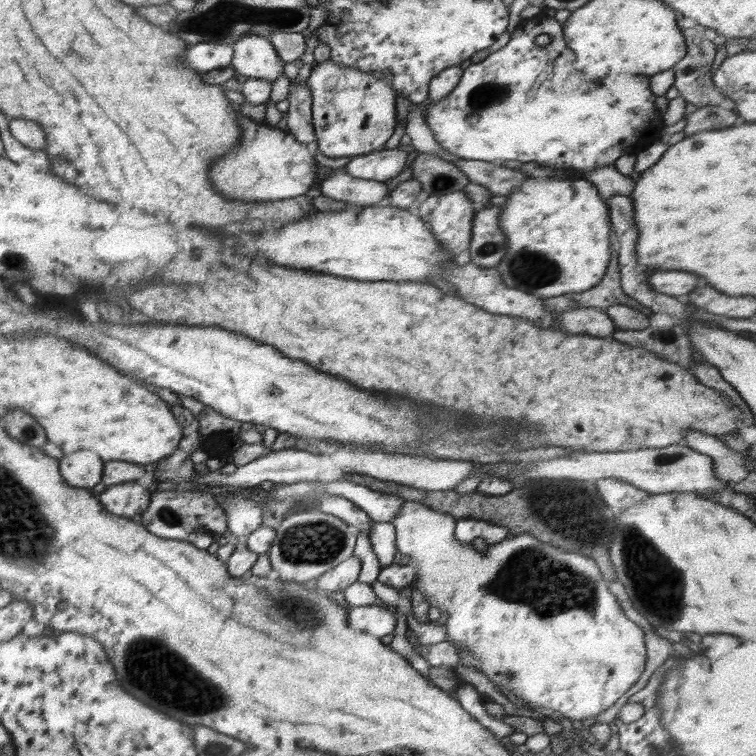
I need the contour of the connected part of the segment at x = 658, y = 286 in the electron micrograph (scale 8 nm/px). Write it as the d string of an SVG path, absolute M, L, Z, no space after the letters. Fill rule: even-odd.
M662 270L650 276L648 287L662 294L682 299L682 294L692 292L698 284L704 284L704 278L684 272L684 270Z

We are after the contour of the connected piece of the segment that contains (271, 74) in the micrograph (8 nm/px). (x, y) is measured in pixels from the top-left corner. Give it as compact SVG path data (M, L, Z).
M246 34L234 42L231 67L248 78L273 82L284 72L285 62L268 38Z

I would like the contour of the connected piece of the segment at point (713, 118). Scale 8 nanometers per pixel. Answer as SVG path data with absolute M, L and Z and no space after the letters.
M702 106L695 112L688 114L684 134L692 136L702 130L720 130L736 124L736 118L740 118L737 112L722 110L720 106Z

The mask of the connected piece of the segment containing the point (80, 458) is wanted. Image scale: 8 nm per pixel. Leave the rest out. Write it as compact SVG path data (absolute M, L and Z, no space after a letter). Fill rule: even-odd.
M80 450L76 454L62 456L59 471L68 484L92 488L102 480L102 466L104 462L98 454L92 456L90 450Z

